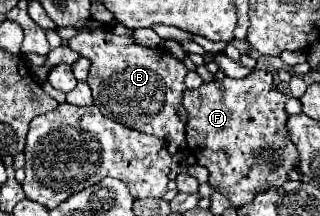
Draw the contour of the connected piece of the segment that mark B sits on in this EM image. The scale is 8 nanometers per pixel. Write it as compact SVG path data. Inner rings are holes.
M88 24L78 26L78 34L70 38L70 48L92 62L88 86L92 90L94 104L106 118L168 142L186 142L184 122L180 122L176 114L176 106L182 104L182 92L186 90L184 76L188 70L182 60L174 58L164 48L144 48L130 36L114 36L102 26L88 30Z

